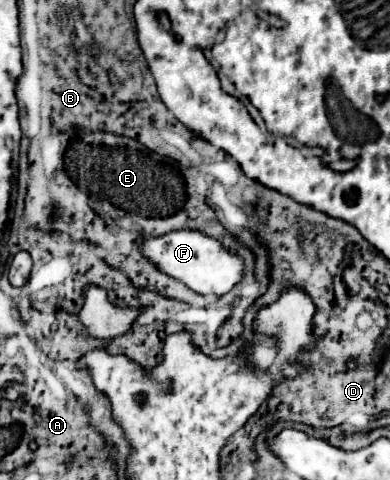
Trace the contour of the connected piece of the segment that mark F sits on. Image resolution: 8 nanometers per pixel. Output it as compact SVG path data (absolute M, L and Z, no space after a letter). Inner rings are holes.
M171 230L169 234L161 236L141 236L139 250L159 272L183 282L203 296L223 296L233 290L245 276L243 256L229 252L219 240L199 230Z

